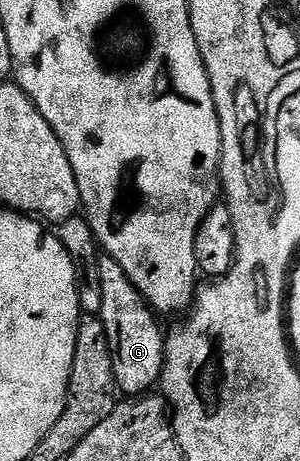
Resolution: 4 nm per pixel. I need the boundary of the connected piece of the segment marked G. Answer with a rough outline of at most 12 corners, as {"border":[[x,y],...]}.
{"border":[[103,258],[100,312],[114,326],[127,396],[162,382],[167,332],[117,261]]}

